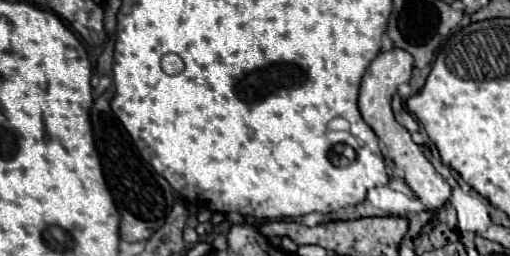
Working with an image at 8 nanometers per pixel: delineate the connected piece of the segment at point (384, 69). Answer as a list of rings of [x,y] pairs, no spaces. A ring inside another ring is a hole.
[[[392,49],[388,53],[380,53],[368,67],[362,79],[360,87],[360,97],[358,97],[358,107],[364,117],[364,121],[372,127],[372,131],[378,135],[378,139],[386,145],[388,157],[394,161],[394,165],[404,173],[404,181],[412,189],[412,193],[424,203],[426,211],[436,215],[440,209],[444,209],[446,201],[450,199],[450,185],[444,181],[444,177],[432,167],[432,163],[424,157],[422,149],[410,139],[410,133],[394,119],[390,101],[392,95],[396,93],[400,83],[408,83],[412,75],[412,55],[404,53],[404,49]]]

